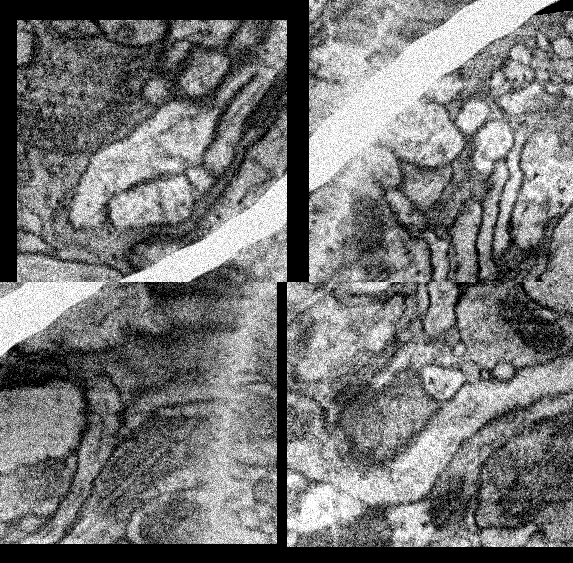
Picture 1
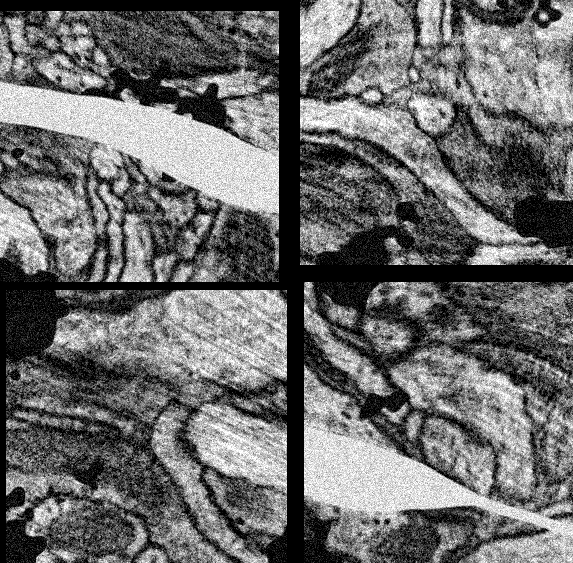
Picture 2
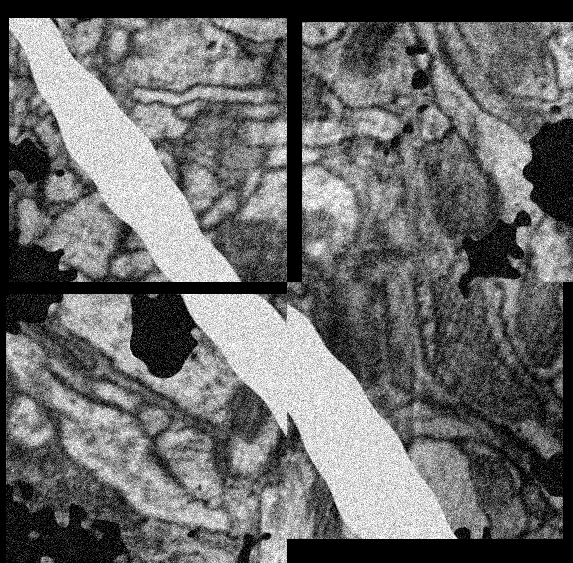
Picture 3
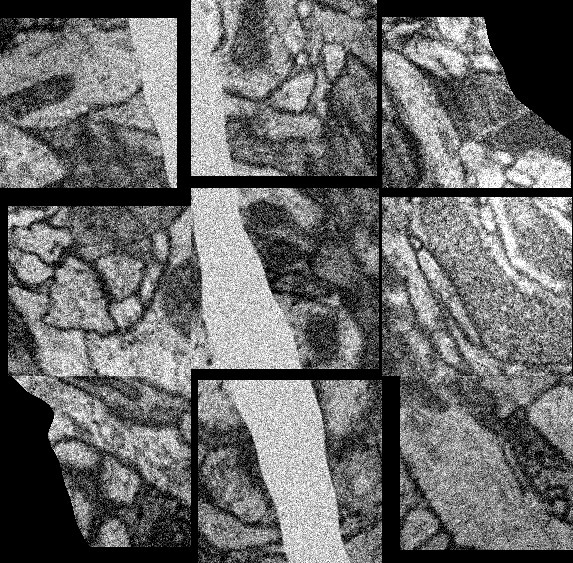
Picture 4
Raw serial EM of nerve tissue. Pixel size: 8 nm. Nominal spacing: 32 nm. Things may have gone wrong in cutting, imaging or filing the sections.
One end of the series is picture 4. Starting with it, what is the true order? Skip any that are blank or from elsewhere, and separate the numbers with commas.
4, 3, 1, 2

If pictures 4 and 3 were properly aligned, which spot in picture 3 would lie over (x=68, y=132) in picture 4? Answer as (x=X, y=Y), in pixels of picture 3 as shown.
(x=260, y=47)

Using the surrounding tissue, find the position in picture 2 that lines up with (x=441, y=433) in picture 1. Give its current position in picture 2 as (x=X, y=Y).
(x=438, y=170)

